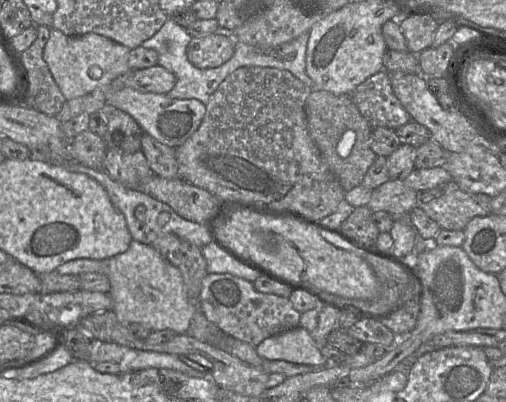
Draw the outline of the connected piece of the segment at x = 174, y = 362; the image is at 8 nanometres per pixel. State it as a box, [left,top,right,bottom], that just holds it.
[119,349,211,377]

